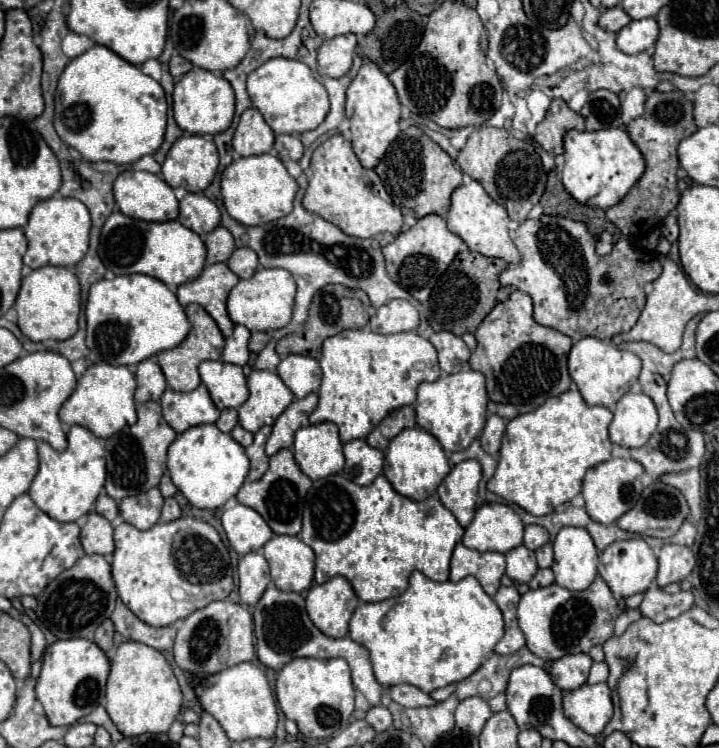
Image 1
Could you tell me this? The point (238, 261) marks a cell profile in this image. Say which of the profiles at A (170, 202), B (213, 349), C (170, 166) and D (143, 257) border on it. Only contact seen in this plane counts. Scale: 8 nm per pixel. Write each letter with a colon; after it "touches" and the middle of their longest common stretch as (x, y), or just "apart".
A: apart
B: apart
C: apart
D: apart

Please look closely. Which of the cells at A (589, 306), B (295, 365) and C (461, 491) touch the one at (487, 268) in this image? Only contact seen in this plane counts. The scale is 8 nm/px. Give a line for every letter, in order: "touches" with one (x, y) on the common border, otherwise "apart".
A: touches (501, 283)
B: apart
C: apart

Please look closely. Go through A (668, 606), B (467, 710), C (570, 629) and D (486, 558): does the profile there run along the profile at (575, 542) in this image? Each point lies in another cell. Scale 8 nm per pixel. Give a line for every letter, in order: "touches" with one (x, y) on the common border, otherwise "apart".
A: apart
B: apart
C: touches (575, 590)
D: apart

